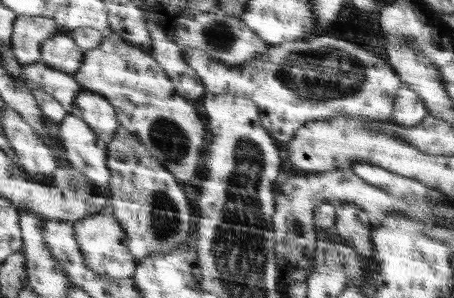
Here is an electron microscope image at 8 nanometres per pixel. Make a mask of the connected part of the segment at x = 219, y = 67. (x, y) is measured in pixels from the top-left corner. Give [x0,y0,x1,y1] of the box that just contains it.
[182,34,403,143]

